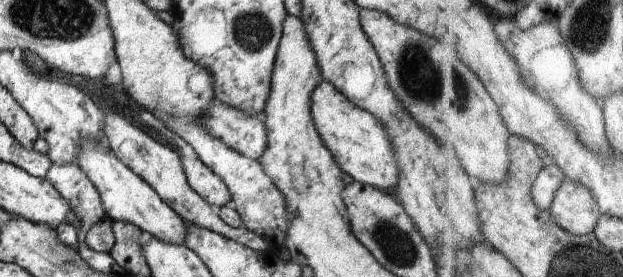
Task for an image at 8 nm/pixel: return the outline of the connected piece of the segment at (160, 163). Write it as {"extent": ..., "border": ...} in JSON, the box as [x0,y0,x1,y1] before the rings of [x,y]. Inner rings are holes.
{"extent":[102,113,272,253],"border":[[[106,113],[104,115],[104,129],[102,129],[106,138],[106,145],[116,157],[120,159],[132,171],[136,173],[146,185],[150,185],[156,195],[166,203],[174,211],[182,221],[188,221],[196,227],[202,227],[202,229],[208,229],[213,233],[218,233],[226,239],[230,239],[235,243],[244,245],[253,251],[261,253],[272,249],[268,242],[264,242],[262,238],[257,237],[256,234],[251,233],[243,226],[238,228],[232,228],[226,225],[219,215],[216,215],[209,204],[204,201],[200,195],[197,195],[186,182],[184,171],[181,167],[179,153],[172,151],[172,149],[156,143],[154,139],[150,139],[149,135],[146,135],[142,129],[130,125],[126,119],[114,115],[114,113]]]}

